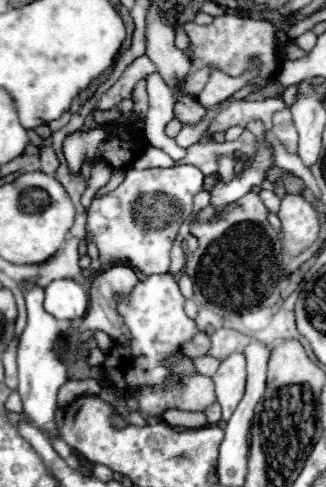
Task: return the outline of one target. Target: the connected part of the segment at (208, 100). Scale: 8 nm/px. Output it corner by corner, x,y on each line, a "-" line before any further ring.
253,68
253,70
245,72
243,76
233,78
233,76
227,76
227,74
219,72
219,70
213,70
213,72
209,74
209,82
207,82
205,90
199,94
201,104
207,106
207,108
217,106
221,100
225,100
225,98
233,96
237,90
241,90
241,88
247,84
247,80
255,76
255,72
257,72
257,70

